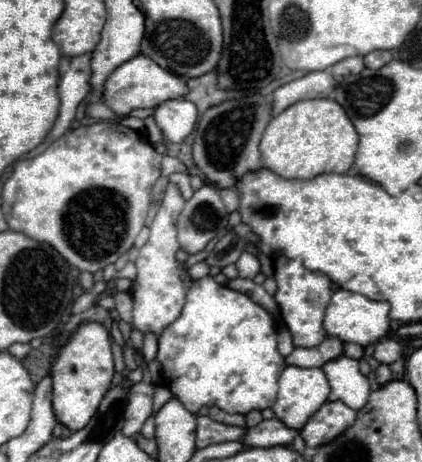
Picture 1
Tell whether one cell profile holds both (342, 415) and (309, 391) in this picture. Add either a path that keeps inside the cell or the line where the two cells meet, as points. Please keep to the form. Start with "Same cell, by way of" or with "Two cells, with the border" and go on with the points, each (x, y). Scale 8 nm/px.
Two cells, with the border (300, 429), (304, 427), (304, 424), (310, 419), (310, 416), (312, 416), (314, 412), (317, 412), (327, 401)

